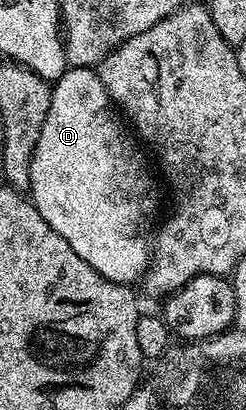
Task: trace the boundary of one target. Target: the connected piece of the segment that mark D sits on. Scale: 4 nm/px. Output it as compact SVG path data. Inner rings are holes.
M71 66L53 83L45 128L41 128L41 140L37 140L33 164L29 168L29 197L37 212L45 216L49 228L53 228L85 264L101 272L101 276L124 284L138 283L147 272L153 253L151 221L159 210L155 178L147 167L142 149L144 147L117 113L105 84L101 84L92 67Z

